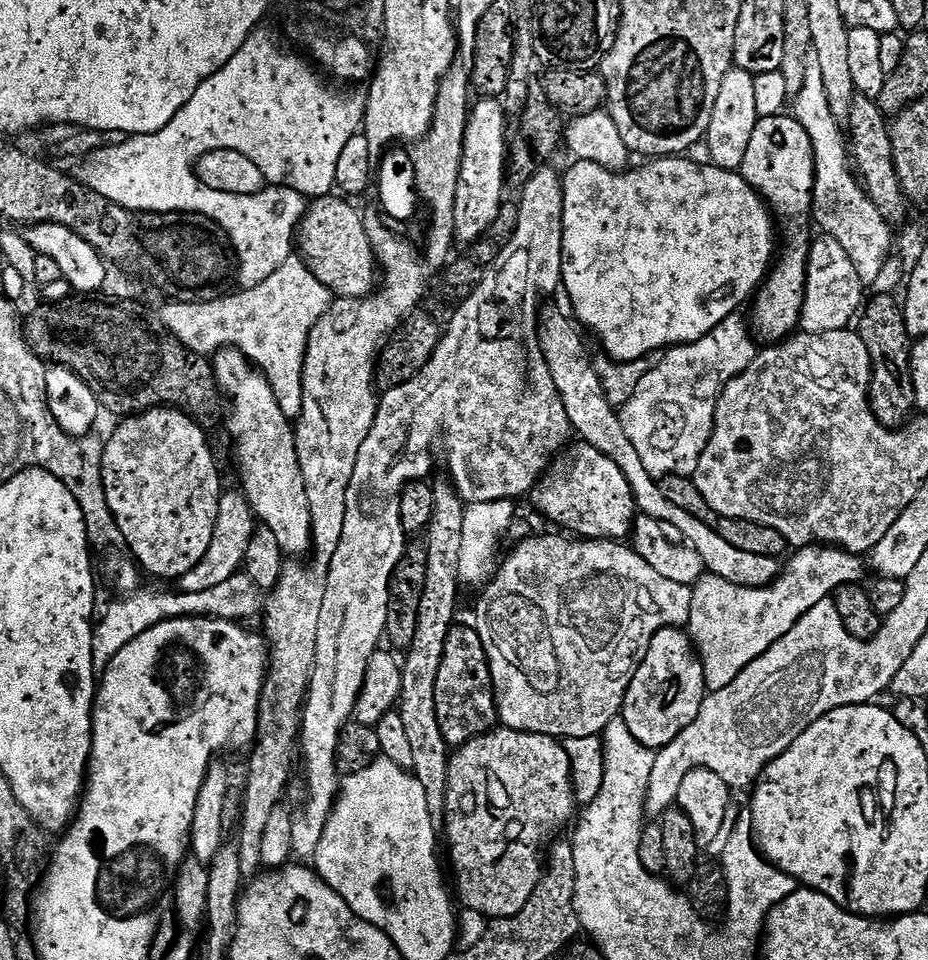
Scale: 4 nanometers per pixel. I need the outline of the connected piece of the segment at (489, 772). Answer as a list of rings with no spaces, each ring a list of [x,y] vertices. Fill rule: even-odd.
[[[503,726],[486,733],[484,736],[474,738],[468,744],[461,744],[451,753],[448,761],[448,789],[446,790],[446,810],[442,832],[448,835],[448,856],[452,859],[452,872],[456,875],[456,888],[460,891],[460,900],[472,912],[481,912],[487,918],[503,918],[505,916],[517,916],[530,902],[530,894],[540,884],[542,875],[542,848],[540,852],[540,839],[547,828],[555,824],[564,824],[568,819],[573,819],[577,811],[576,795],[572,789],[572,771],[570,770],[570,758],[566,754],[563,743],[554,737],[543,736],[536,733],[524,733],[518,730],[508,729]]]

